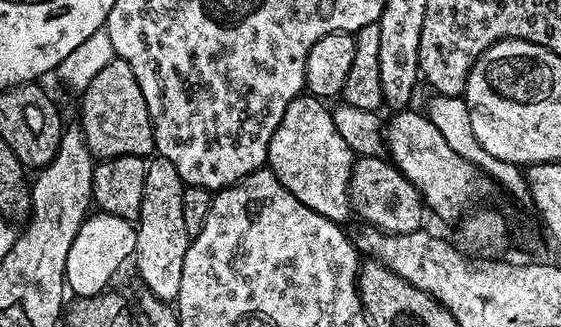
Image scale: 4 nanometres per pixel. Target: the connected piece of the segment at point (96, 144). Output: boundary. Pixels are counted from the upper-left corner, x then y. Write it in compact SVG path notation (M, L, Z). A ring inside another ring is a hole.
M113 59L98 71L90 87L82 90L80 101L80 129L84 132L83 144L92 152L93 158L107 159L134 155L147 158L156 148L152 134L152 120L142 99L138 79L130 71L130 63ZM149 152L149 153L148 153Z

